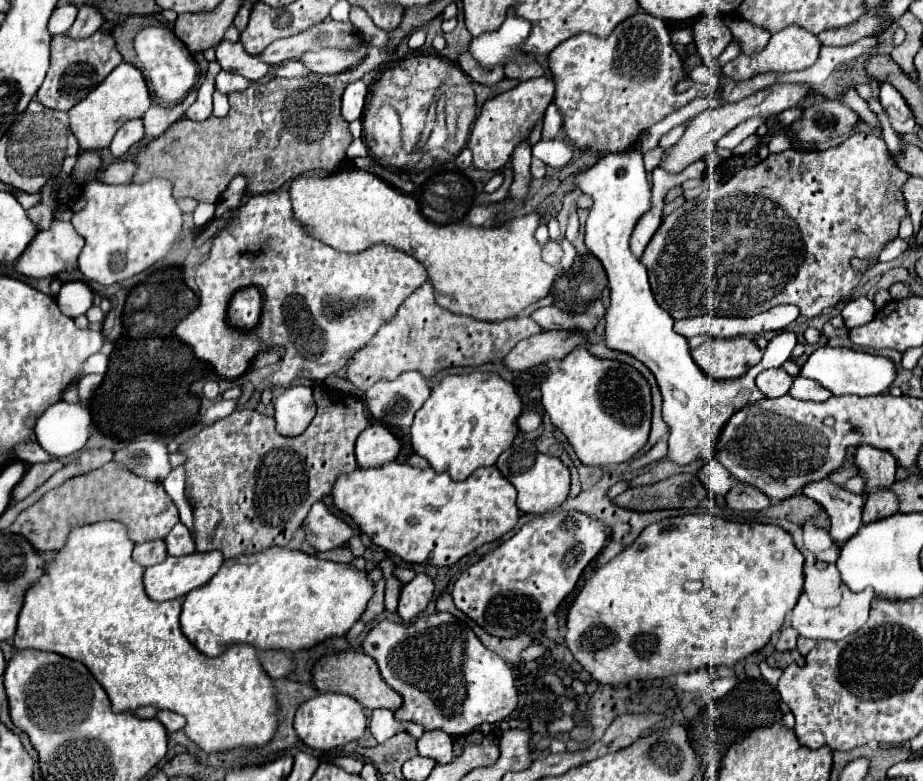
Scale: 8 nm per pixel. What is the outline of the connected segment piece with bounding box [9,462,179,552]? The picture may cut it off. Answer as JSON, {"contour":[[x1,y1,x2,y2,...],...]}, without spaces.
{"contour":[[109,462,93,472,75,476,43,494,41,500,37,500,17,516,9,530,13,534,23,534,35,550,57,552,65,544,73,528,101,520,123,522,129,530,131,540,135,544,143,544,151,540,163,540,179,522,179,510,161,482,135,476,135,472,123,468,123,464]]}

